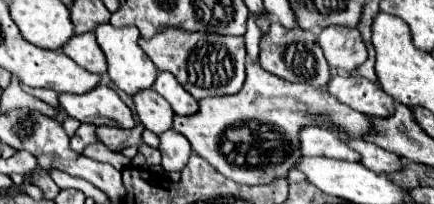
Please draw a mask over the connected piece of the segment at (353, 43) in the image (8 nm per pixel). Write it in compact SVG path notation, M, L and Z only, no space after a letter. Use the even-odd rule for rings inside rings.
M327 26L325 30L321 30L321 34L317 34L317 42L321 42L331 68L353 72L367 60L367 50L357 28Z

